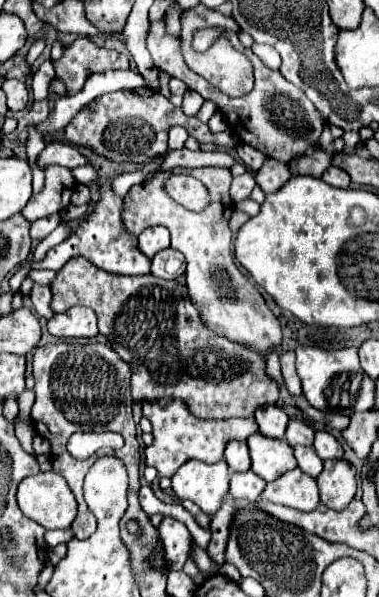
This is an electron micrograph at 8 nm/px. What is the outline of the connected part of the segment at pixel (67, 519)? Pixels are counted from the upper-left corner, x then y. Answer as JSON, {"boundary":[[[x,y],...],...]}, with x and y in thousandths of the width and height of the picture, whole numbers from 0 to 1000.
{"boundary":[[[119,789],[119,792],[71,799],[45,819],[45,843],[50,843],[50,853],[77,869],[113,879],[119,886],[182,886],[198,869],[198,859],[203,859],[198,829],[187,826],[177,806],[145,789]]]}

